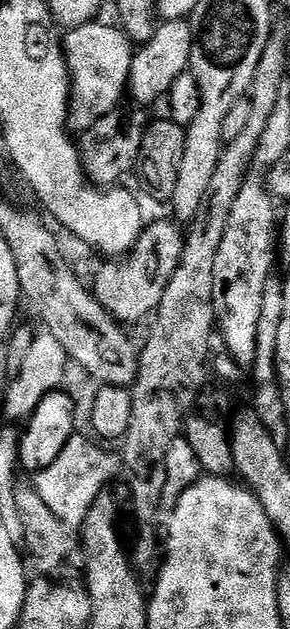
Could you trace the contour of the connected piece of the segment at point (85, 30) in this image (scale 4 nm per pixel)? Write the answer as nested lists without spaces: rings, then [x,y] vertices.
[[[95,19],[84,27],[69,30],[64,37],[66,66],[70,69],[70,109],[66,115],[69,132],[81,135],[104,115],[123,104],[130,83],[130,68],[134,62],[135,46],[117,24],[101,25]]]

